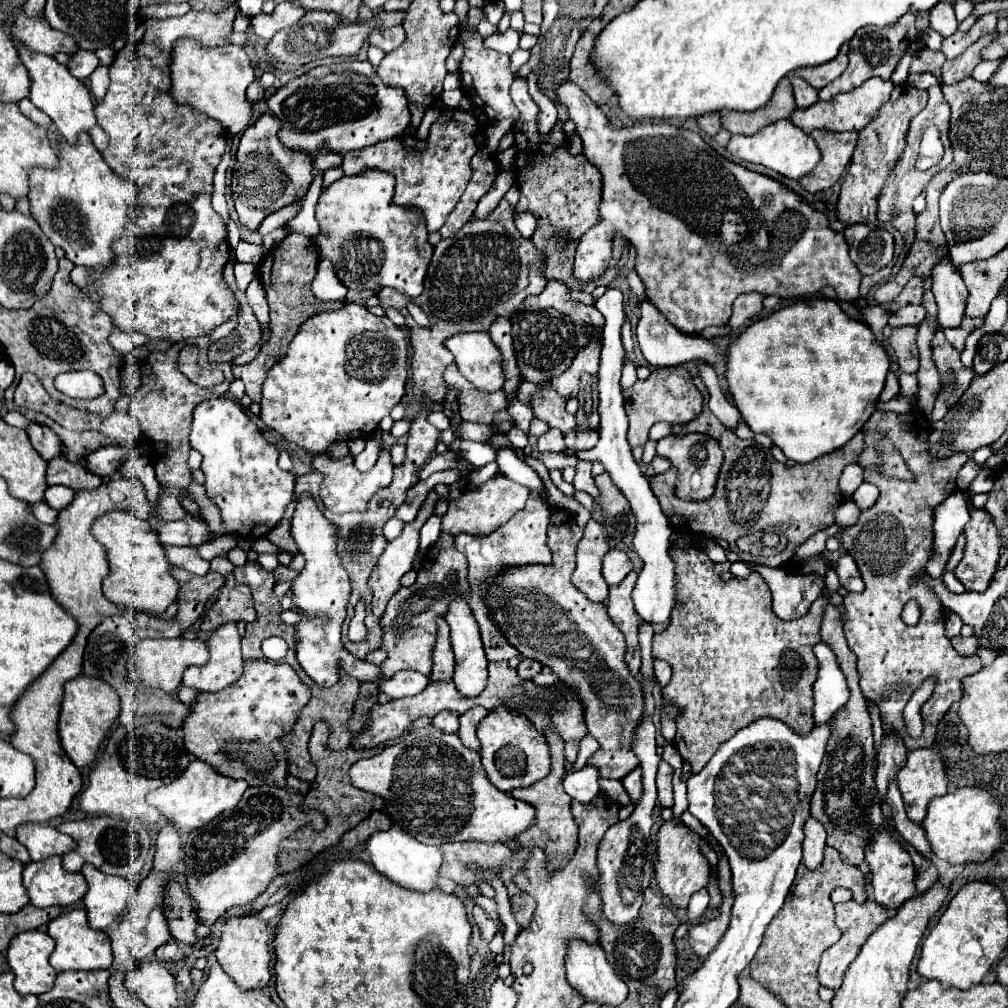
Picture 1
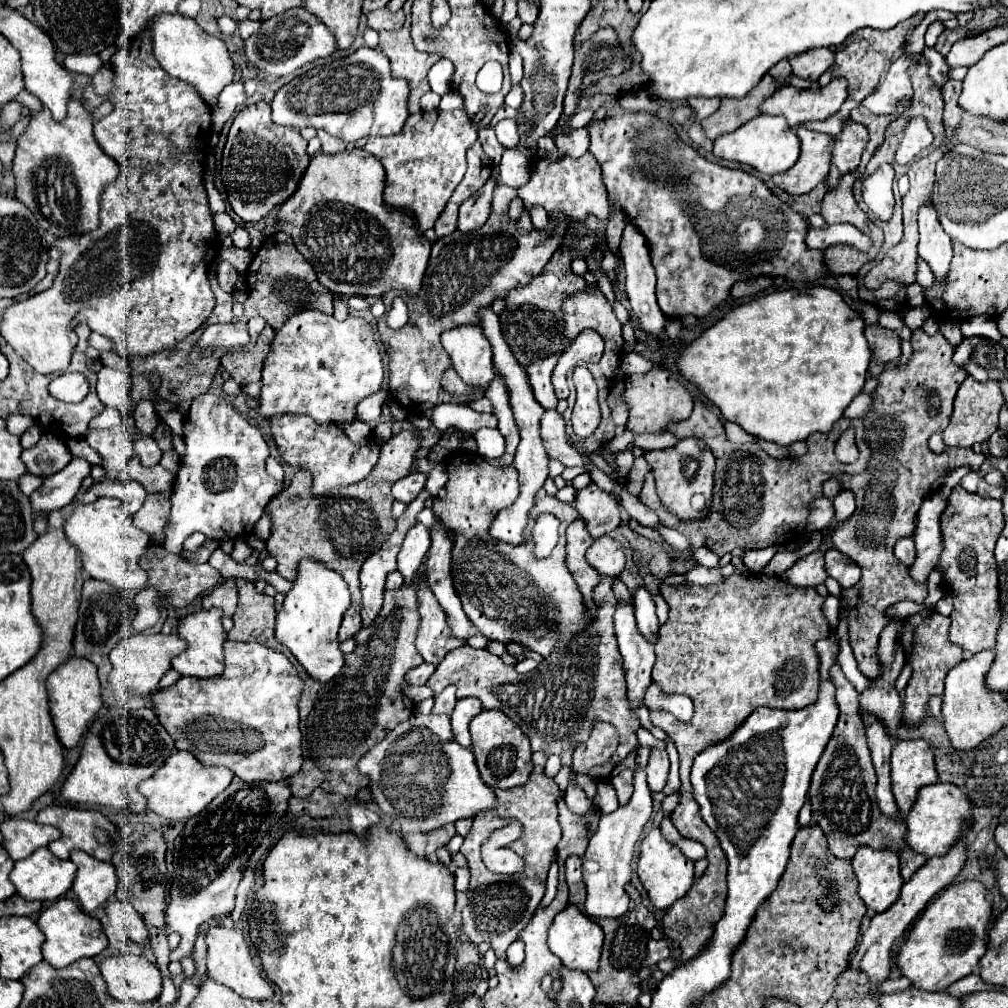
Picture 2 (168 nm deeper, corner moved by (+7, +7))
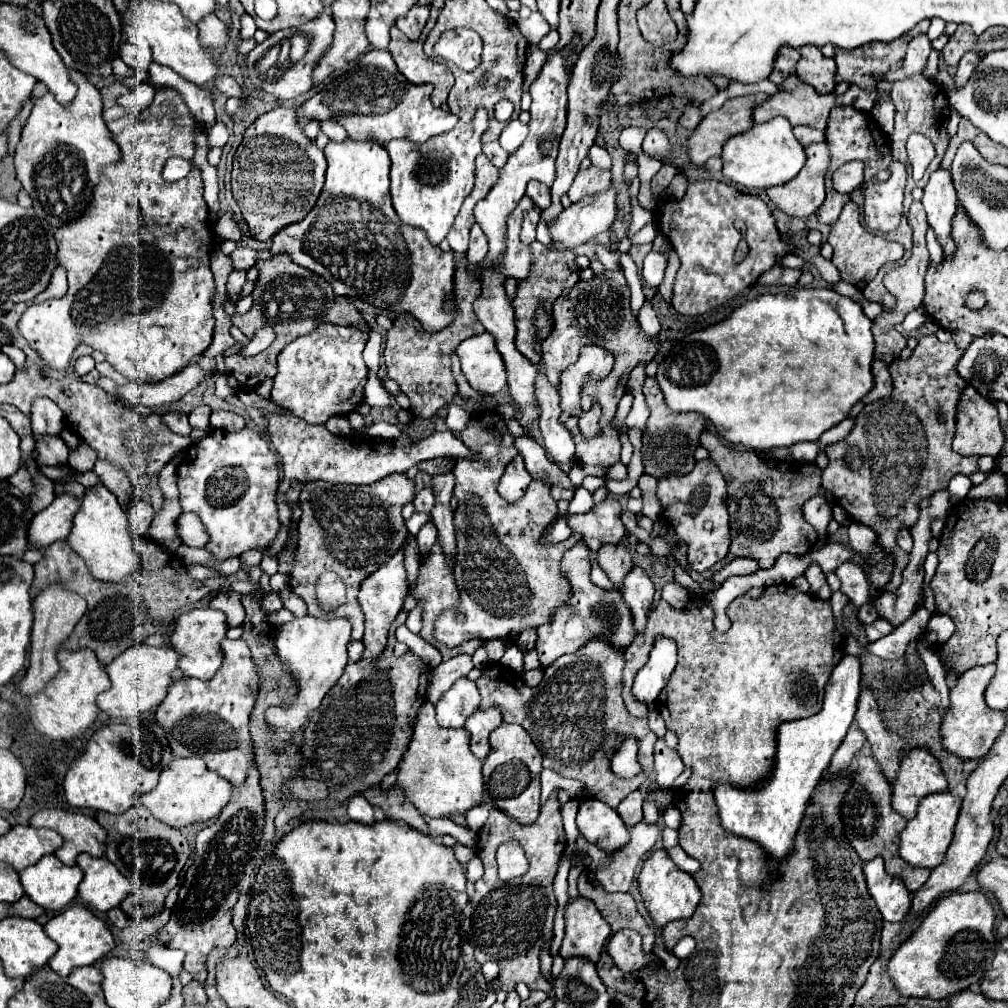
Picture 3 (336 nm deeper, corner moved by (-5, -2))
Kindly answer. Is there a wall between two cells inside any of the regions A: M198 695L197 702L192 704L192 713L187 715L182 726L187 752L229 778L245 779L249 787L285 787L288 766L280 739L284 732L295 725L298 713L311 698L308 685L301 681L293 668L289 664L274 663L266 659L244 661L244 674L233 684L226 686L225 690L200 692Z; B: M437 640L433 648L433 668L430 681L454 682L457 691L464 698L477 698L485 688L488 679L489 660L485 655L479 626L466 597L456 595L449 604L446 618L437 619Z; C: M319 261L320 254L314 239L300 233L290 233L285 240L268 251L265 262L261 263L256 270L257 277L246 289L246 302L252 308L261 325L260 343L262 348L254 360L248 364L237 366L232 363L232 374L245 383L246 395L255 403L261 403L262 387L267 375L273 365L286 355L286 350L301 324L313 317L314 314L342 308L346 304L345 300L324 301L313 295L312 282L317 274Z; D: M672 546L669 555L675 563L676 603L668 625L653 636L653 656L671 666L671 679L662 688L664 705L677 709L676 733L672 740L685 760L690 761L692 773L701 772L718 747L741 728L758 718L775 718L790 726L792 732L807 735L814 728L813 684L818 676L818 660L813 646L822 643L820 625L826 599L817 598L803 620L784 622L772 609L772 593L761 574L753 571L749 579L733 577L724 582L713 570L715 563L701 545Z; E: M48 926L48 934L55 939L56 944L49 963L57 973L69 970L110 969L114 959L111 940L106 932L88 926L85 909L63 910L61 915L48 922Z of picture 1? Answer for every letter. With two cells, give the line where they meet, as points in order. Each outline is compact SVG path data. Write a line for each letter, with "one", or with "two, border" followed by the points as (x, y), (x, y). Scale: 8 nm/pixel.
A: one
B: two, border (445, 619), (449, 627), (449, 641), (454, 657), (452, 680)
C: two, border (257, 277), (263, 285), (269, 308), (268, 328), (270, 330), (270, 337), (261, 344)
D: one
E: one

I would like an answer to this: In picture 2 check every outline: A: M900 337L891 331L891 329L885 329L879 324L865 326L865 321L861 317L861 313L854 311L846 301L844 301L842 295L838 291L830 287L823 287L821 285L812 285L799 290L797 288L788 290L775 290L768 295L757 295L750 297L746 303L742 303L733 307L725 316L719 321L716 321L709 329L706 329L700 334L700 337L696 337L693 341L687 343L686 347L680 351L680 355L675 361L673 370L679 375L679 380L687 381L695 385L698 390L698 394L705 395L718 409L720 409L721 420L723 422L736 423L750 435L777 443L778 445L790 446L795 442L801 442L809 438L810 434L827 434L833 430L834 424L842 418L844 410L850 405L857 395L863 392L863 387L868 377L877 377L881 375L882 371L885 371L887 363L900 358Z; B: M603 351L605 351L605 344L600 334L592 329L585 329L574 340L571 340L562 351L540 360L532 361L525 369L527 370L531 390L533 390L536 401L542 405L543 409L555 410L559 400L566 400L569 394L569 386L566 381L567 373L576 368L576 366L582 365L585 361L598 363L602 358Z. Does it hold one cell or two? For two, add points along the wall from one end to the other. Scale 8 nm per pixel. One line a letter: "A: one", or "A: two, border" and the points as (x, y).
A: two, border (865, 326), (863, 334), (871, 352), (866, 371), (868, 375)
B: two, border (560, 352), (550, 372), (550, 382), (555, 396), (559, 399)

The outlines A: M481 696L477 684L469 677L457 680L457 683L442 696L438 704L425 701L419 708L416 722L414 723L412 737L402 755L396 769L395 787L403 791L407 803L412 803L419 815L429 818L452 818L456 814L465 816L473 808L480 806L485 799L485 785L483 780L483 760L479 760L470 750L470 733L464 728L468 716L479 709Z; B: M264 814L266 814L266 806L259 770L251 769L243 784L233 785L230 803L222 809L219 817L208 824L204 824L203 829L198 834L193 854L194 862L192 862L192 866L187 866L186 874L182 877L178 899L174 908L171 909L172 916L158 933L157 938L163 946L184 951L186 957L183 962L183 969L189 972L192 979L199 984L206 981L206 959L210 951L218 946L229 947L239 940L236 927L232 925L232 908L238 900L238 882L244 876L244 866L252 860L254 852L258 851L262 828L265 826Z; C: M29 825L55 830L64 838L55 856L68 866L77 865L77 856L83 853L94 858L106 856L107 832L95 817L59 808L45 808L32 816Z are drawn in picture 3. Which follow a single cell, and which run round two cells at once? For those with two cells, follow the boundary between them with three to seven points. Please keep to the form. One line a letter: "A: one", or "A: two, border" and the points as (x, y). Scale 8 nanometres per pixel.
A: two, border (435, 705), (434, 717), (439, 724), (443, 727), (463, 727)
B: one
C: one

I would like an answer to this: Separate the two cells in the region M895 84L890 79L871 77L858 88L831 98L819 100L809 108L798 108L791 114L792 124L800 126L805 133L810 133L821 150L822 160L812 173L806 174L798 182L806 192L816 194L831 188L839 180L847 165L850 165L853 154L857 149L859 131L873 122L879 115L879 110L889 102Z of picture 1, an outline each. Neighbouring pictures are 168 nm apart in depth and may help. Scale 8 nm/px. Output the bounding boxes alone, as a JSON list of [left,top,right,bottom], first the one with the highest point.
[[791,77,895,133],[798,129,858,194]]

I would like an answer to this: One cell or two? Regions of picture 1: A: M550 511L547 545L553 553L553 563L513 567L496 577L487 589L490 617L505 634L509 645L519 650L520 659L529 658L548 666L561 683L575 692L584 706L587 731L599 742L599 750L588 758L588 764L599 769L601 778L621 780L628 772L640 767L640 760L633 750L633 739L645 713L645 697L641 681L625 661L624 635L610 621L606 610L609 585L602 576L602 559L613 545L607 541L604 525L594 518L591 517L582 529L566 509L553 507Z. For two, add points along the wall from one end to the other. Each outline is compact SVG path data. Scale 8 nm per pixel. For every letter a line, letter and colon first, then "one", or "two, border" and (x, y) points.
A: two, border (582, 529), (576, 546), (571, 582), (586, 597), (605, 603)

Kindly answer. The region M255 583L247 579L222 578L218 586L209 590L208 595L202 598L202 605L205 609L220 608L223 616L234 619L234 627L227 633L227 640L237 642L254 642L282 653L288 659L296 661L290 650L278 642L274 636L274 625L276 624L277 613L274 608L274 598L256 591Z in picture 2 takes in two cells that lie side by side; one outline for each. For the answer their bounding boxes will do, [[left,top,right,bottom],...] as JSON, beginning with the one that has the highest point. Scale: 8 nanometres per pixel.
[[202,578,238,617],[227,578,296,661]]

